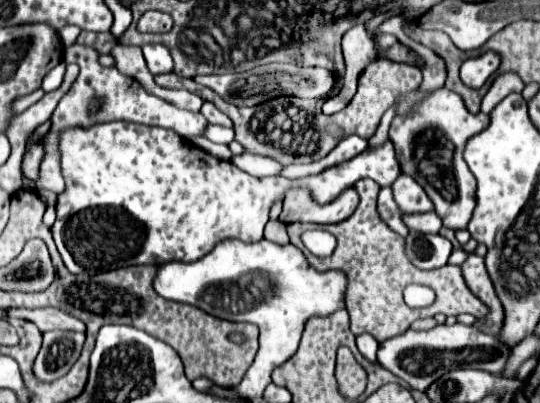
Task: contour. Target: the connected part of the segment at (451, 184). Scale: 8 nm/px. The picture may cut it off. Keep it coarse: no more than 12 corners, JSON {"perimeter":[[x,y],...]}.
{"perimeter":[[448,88],[396,116],[390,142],[446,228],[476,206],[466,142],[490,124]]}

